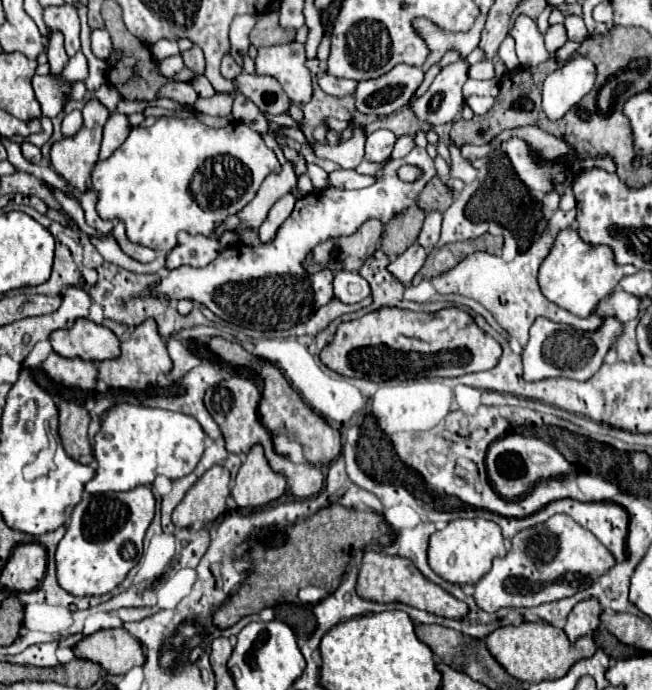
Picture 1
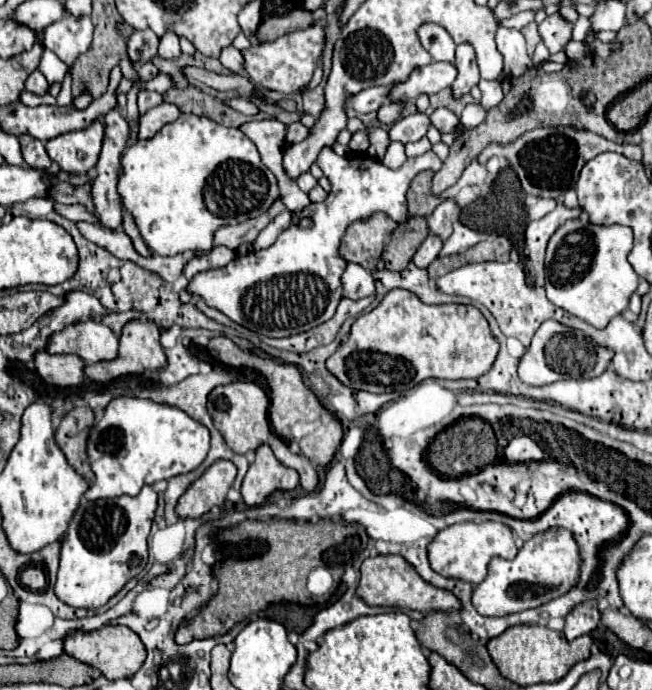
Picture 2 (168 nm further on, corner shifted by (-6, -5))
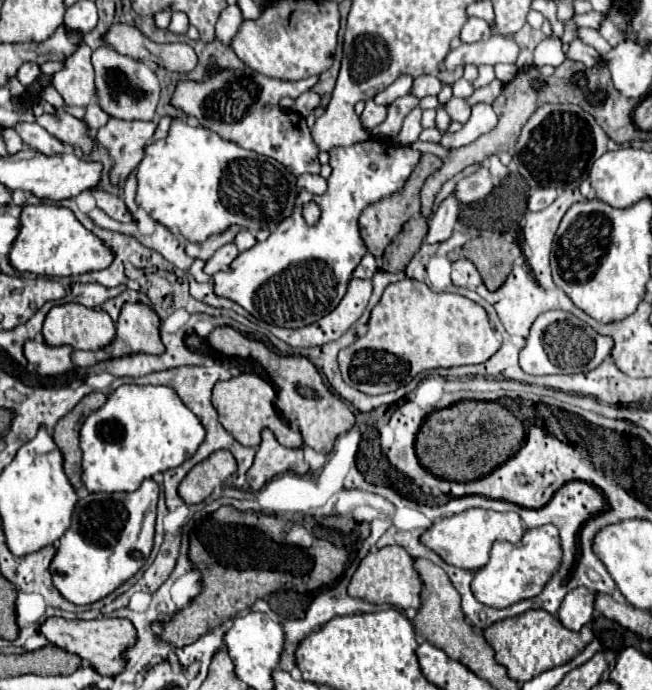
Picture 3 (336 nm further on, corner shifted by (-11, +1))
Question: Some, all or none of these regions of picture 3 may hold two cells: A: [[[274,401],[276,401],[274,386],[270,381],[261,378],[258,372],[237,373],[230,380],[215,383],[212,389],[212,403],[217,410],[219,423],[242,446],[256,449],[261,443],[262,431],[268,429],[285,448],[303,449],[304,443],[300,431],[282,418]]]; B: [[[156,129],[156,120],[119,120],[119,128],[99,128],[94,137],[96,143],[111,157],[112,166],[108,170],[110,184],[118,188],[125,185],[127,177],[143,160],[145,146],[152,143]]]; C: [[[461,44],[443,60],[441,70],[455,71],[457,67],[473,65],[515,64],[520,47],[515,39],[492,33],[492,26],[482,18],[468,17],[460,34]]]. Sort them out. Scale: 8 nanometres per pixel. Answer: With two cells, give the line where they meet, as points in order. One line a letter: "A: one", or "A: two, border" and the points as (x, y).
A: one
B: one
C: two, border (492, 33), (487, 39), (462, 43)

